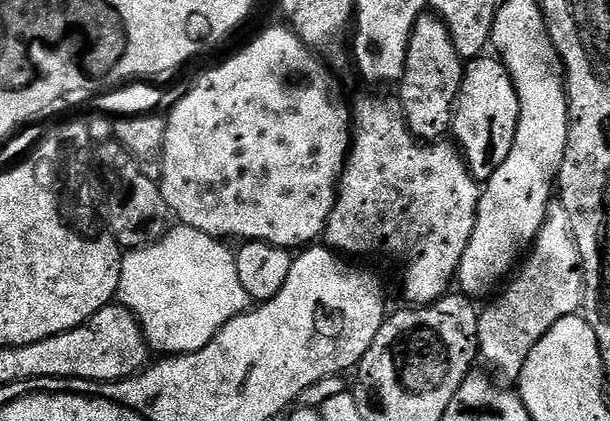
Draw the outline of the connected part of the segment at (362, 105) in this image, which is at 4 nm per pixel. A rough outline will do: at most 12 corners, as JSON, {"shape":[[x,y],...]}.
{"shape":[[360,99],[322,239],[404,262],[412,305],[449,294],[481,184]]}

